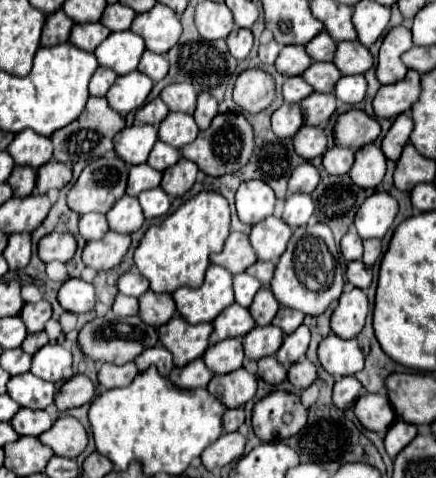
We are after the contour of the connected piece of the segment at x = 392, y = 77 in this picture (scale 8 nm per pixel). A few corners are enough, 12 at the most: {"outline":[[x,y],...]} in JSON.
{"outline":[[396,26],[380,46],[376,78],[394,84],[408,68],[400,56],[412,48],[412,32]]}

